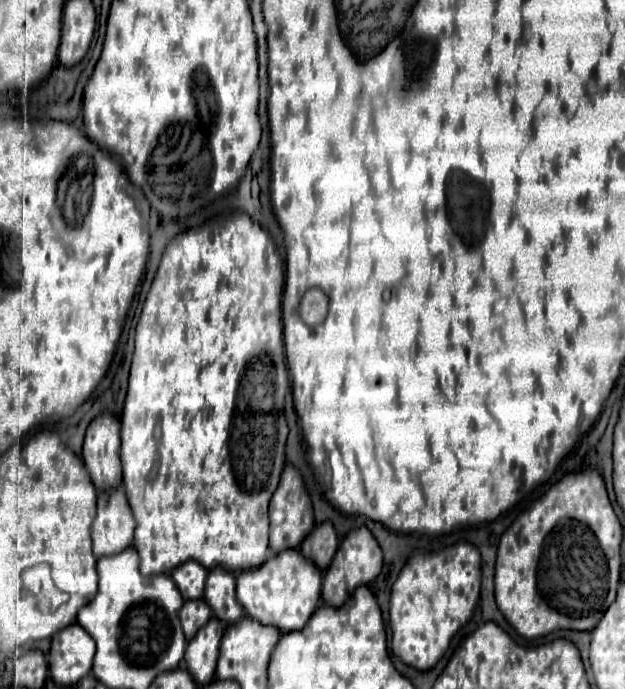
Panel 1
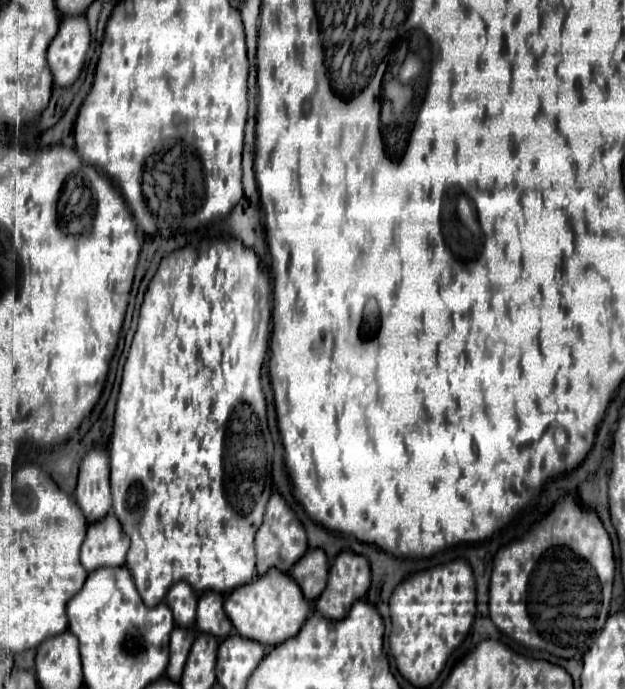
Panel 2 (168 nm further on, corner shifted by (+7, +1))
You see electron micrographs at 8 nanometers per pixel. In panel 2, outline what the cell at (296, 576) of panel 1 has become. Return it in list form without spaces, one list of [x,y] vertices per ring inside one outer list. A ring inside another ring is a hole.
[[[270,569],[266,575],[258,577],[246,587],[238,587],[226,595],[224,611],[240,637],[256,641],[264,647],[276,647],[300,631],[302,623],[308,619],[310,605],[290,575],[282,575],[278,569]]]

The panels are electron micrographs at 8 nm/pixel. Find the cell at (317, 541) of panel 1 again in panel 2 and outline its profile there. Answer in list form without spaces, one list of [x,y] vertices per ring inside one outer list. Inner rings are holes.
[[[310,549],[294,567],[292,567],[292,579],[302,589],[302,595],[314,603],[318,595],[322,593],[322,587],[326,587],[328,579],[328,561],[322,549]]]

